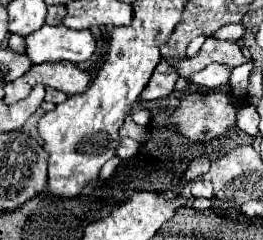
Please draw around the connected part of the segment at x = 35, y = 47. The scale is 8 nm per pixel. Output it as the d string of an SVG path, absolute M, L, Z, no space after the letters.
M43 25L39 31L33 31L27 41L27 55L33 63L59 63L59 61L69 61L69 63L83 63L87 61L93 51L95 51L95 39L91 31L73 31L67 29L65 25Z

